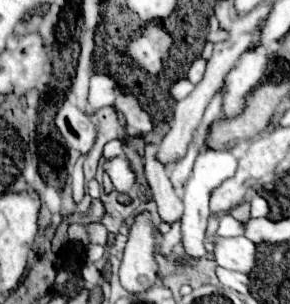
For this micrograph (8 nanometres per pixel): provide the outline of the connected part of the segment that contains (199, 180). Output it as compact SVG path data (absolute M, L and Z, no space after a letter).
M205 147L197 159L195 159L195 167L193 167L193 175L189 177L189 181L185 183L185 213L181 219L181 229L183 229L183 247L185 253L193 259L203 257L205 251L205 227L207 227L207 219L211 215L209 211L209 199L211 193L229 177L235 175L237 169L237 159L229 153L229 151L215 151Z

